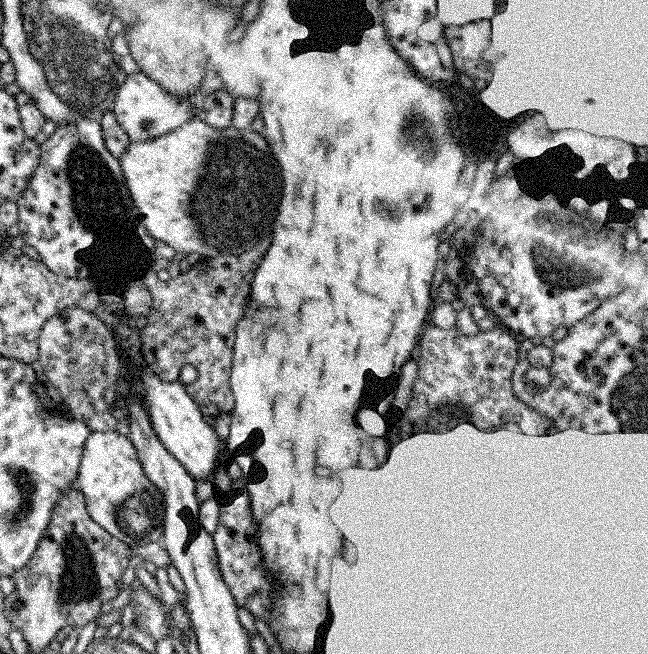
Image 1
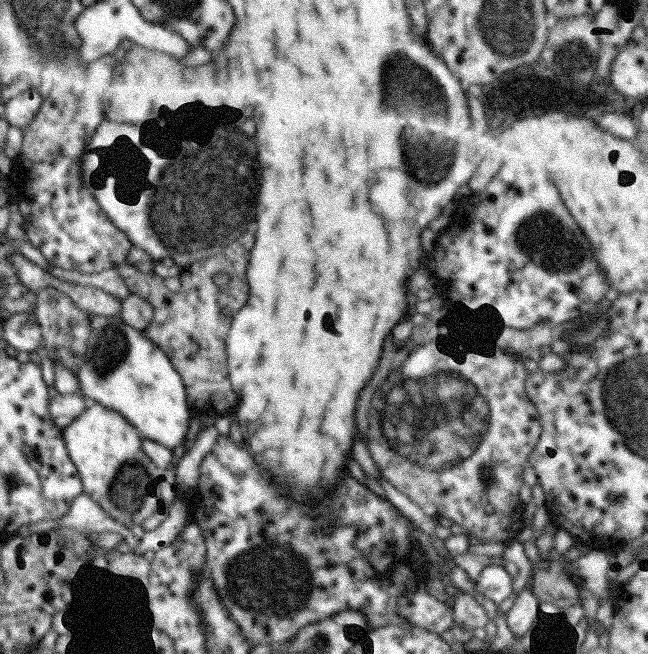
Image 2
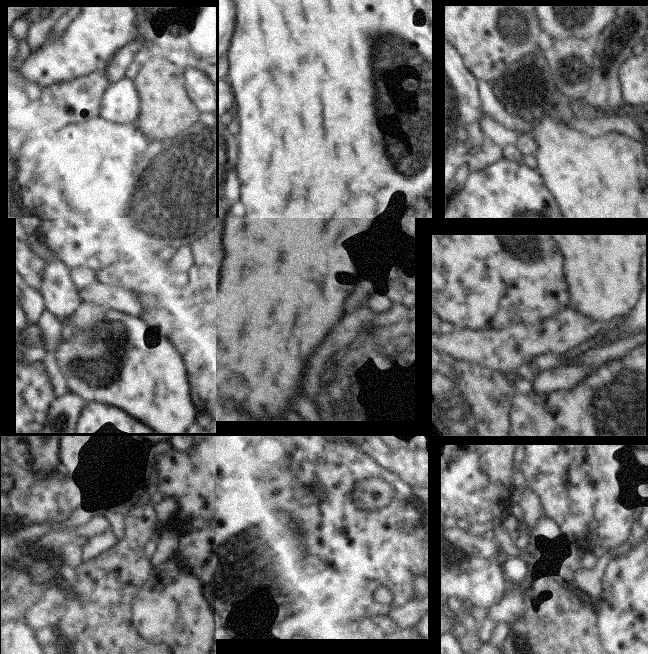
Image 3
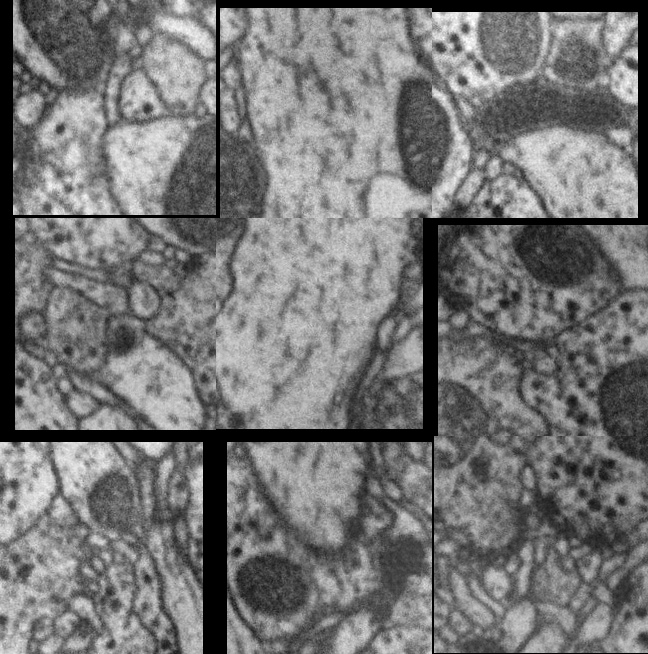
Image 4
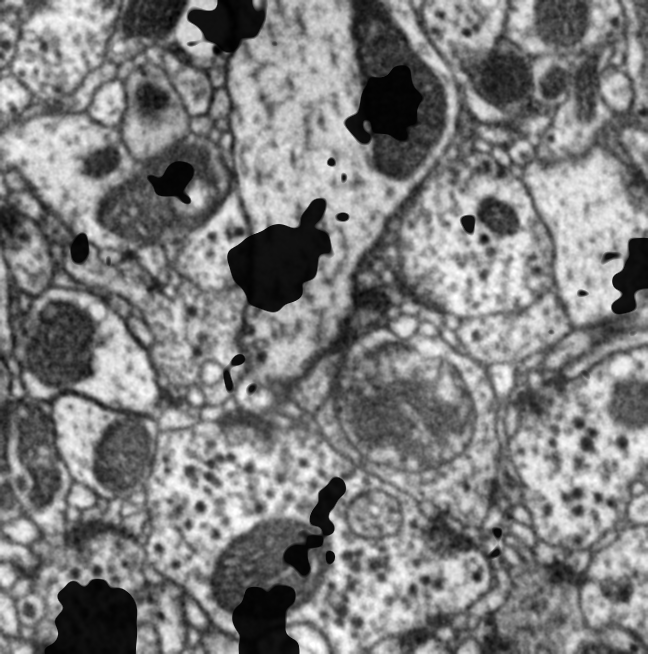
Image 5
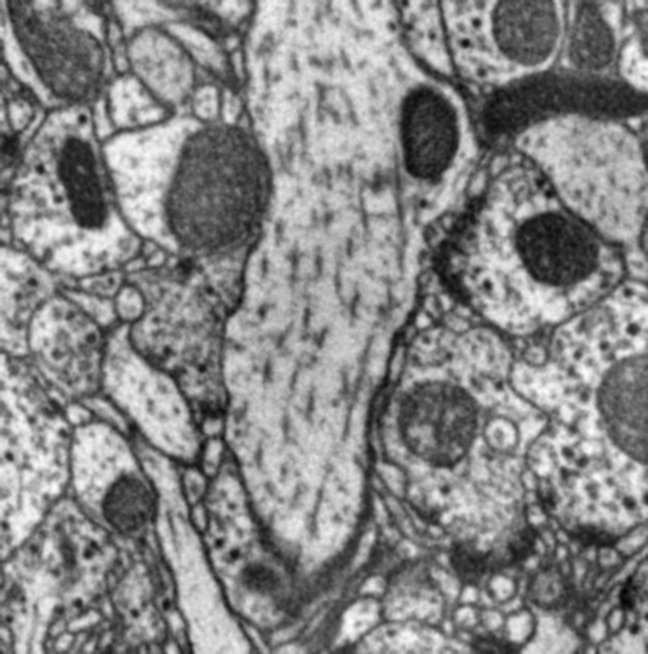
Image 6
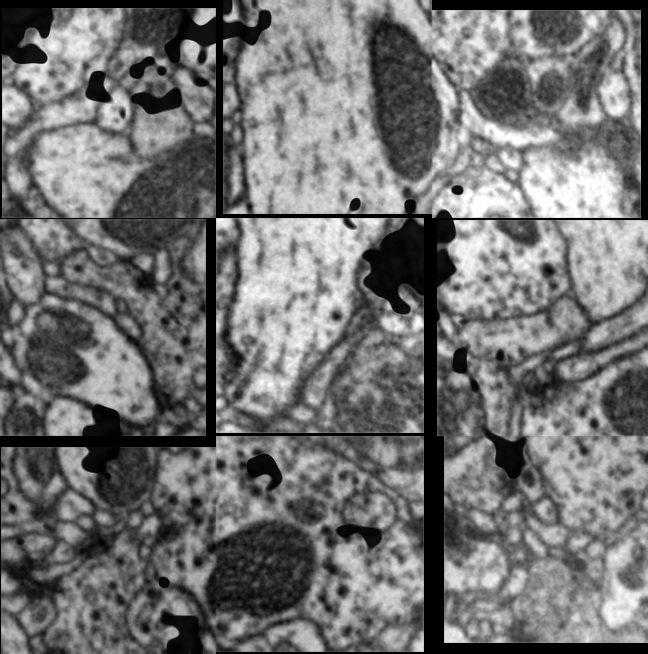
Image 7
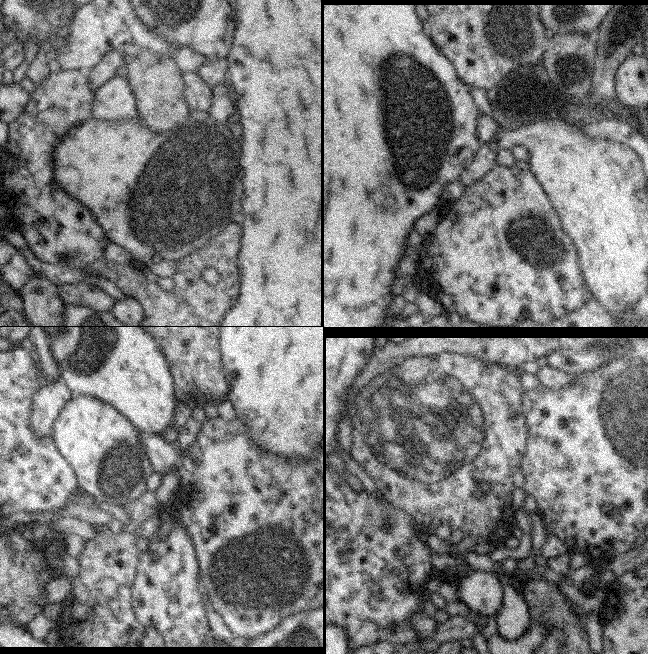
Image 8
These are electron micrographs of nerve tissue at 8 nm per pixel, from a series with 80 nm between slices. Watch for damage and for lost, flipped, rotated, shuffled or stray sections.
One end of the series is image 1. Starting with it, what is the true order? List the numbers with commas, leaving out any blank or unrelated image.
1, 6, 4, 2, 8, 3, 7, 5

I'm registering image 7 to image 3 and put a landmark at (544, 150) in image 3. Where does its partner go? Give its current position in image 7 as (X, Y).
(528, 161)

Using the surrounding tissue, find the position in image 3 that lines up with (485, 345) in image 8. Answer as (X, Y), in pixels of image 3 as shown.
(476, 344)

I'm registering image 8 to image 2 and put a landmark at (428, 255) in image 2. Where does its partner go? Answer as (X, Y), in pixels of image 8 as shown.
(421, 259)

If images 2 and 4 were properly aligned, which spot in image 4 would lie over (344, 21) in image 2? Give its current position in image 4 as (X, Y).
(354, 30)

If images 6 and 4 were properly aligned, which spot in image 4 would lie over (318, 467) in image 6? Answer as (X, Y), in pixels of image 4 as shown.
(329, 472)

